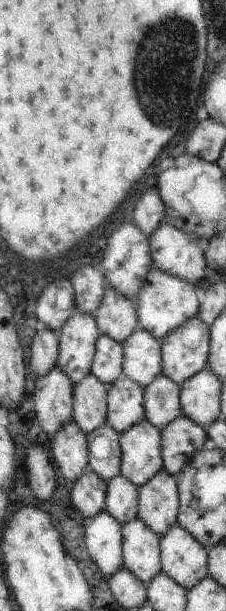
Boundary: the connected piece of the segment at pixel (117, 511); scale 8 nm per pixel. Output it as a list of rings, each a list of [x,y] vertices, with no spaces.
[[[114,477],[107,483],[106,504],[104,511],[115,518],[122,527],[137,518],[138,489],[126,477]]]

